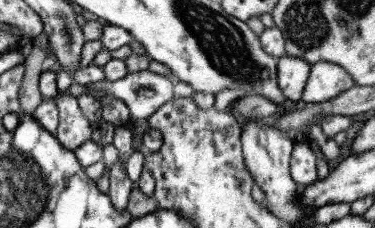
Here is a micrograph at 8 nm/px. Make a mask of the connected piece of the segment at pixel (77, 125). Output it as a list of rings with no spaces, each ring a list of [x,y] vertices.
[[[65,92],[52,99],[58,109],[58,128],[54,135],[63,147],[75,151],[85,141],[91,140],[94,124],[83,116],[75,96]]]

